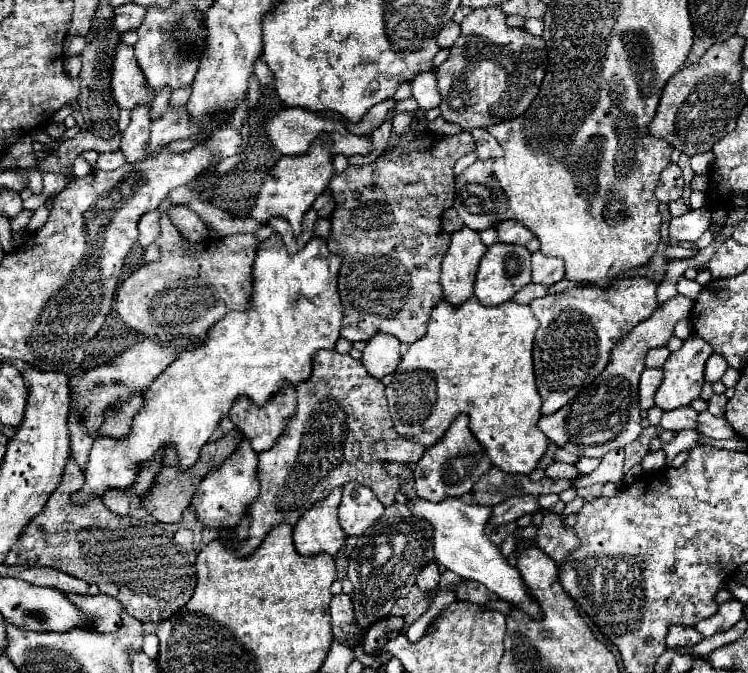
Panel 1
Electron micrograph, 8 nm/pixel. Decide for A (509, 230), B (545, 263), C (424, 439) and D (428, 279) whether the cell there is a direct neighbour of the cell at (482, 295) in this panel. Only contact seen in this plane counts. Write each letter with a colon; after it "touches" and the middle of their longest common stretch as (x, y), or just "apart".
A: touches (516, 244)
B: touches (530, 267)
C: touches (488, 305)
D: apart

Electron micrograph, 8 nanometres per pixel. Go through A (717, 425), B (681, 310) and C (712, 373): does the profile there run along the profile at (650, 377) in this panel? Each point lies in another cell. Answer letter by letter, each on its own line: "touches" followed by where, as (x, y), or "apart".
A: apart
B: touches (638, 390)
C: apart

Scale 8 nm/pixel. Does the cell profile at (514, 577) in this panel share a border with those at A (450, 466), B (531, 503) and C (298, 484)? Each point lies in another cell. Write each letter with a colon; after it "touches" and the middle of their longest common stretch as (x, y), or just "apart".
A: touches (425, 499)
B: touches (489, 515)
C: touches (394, 474)

